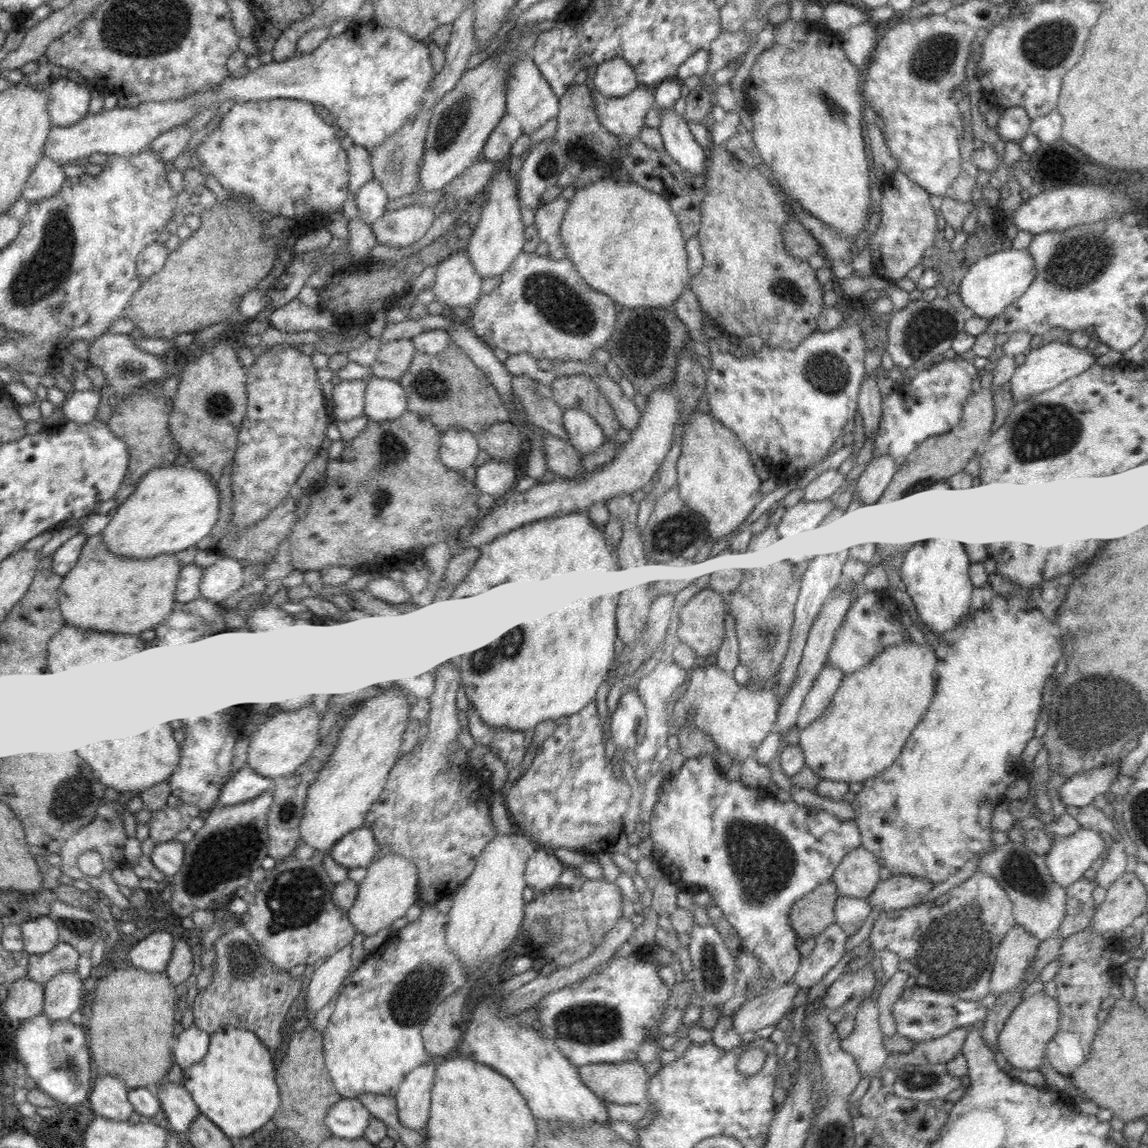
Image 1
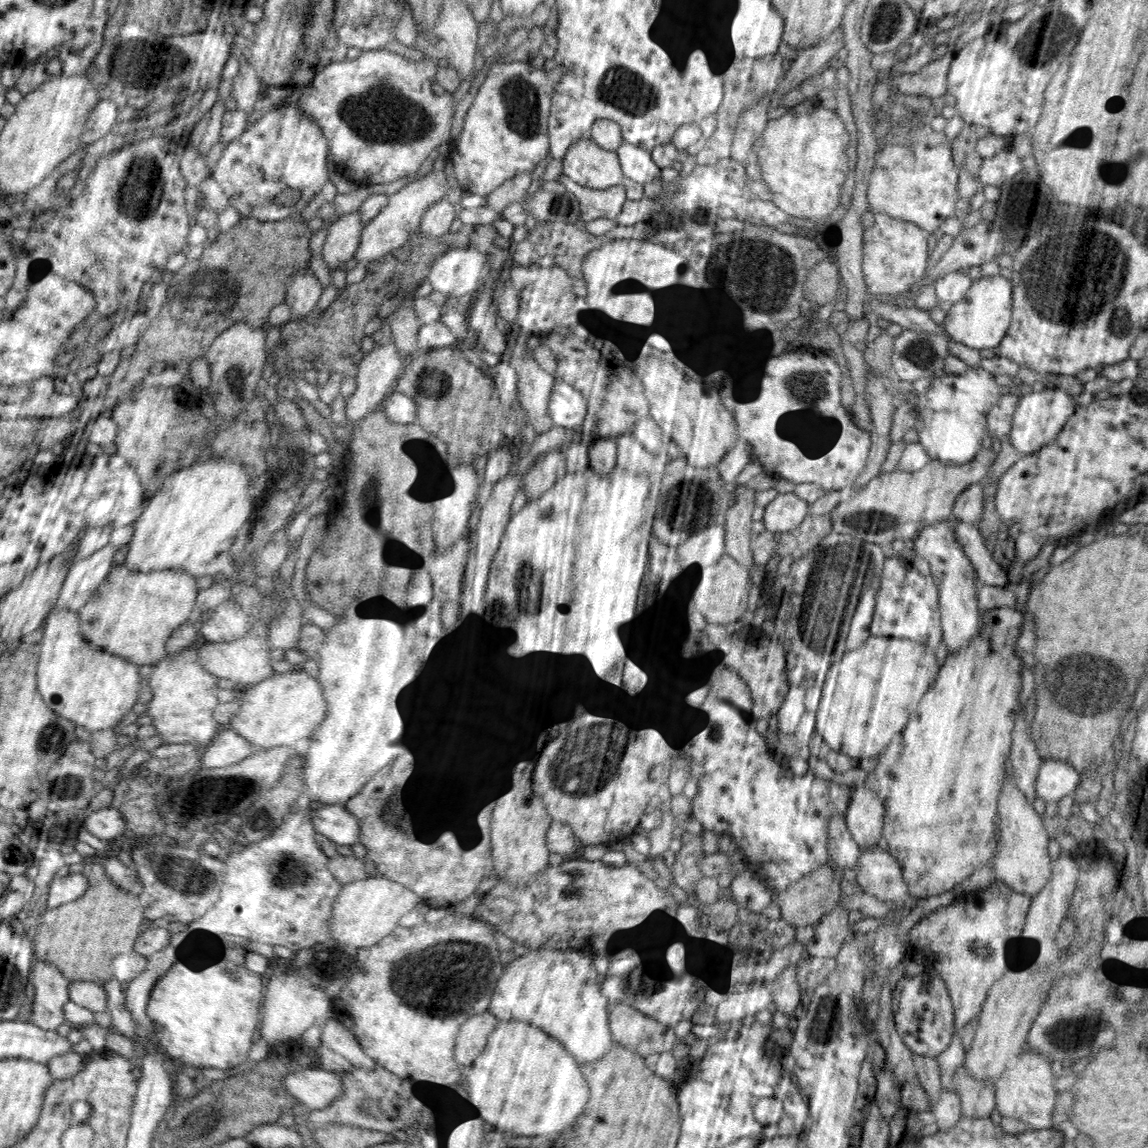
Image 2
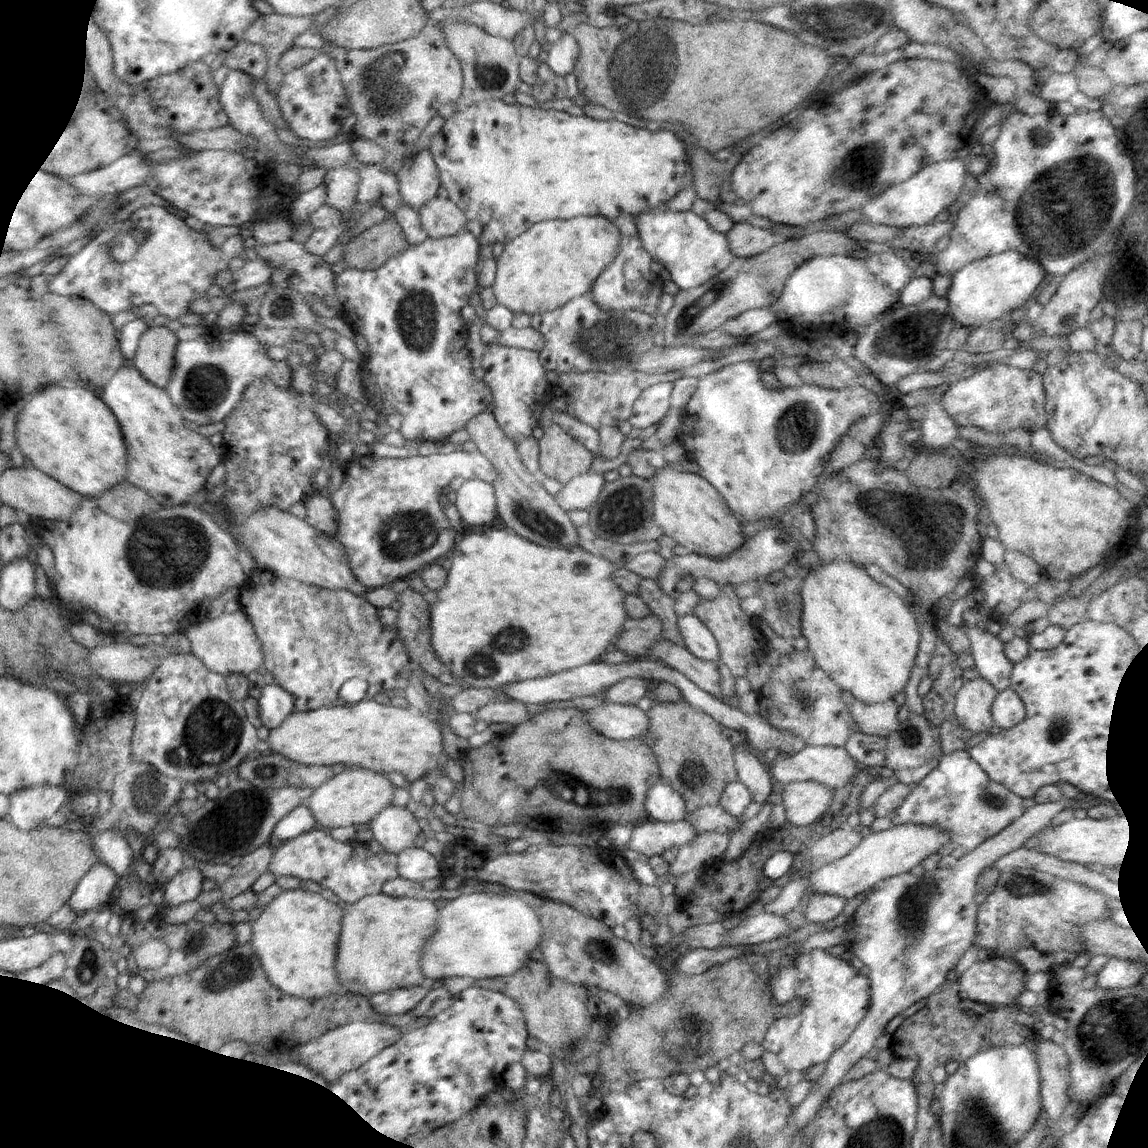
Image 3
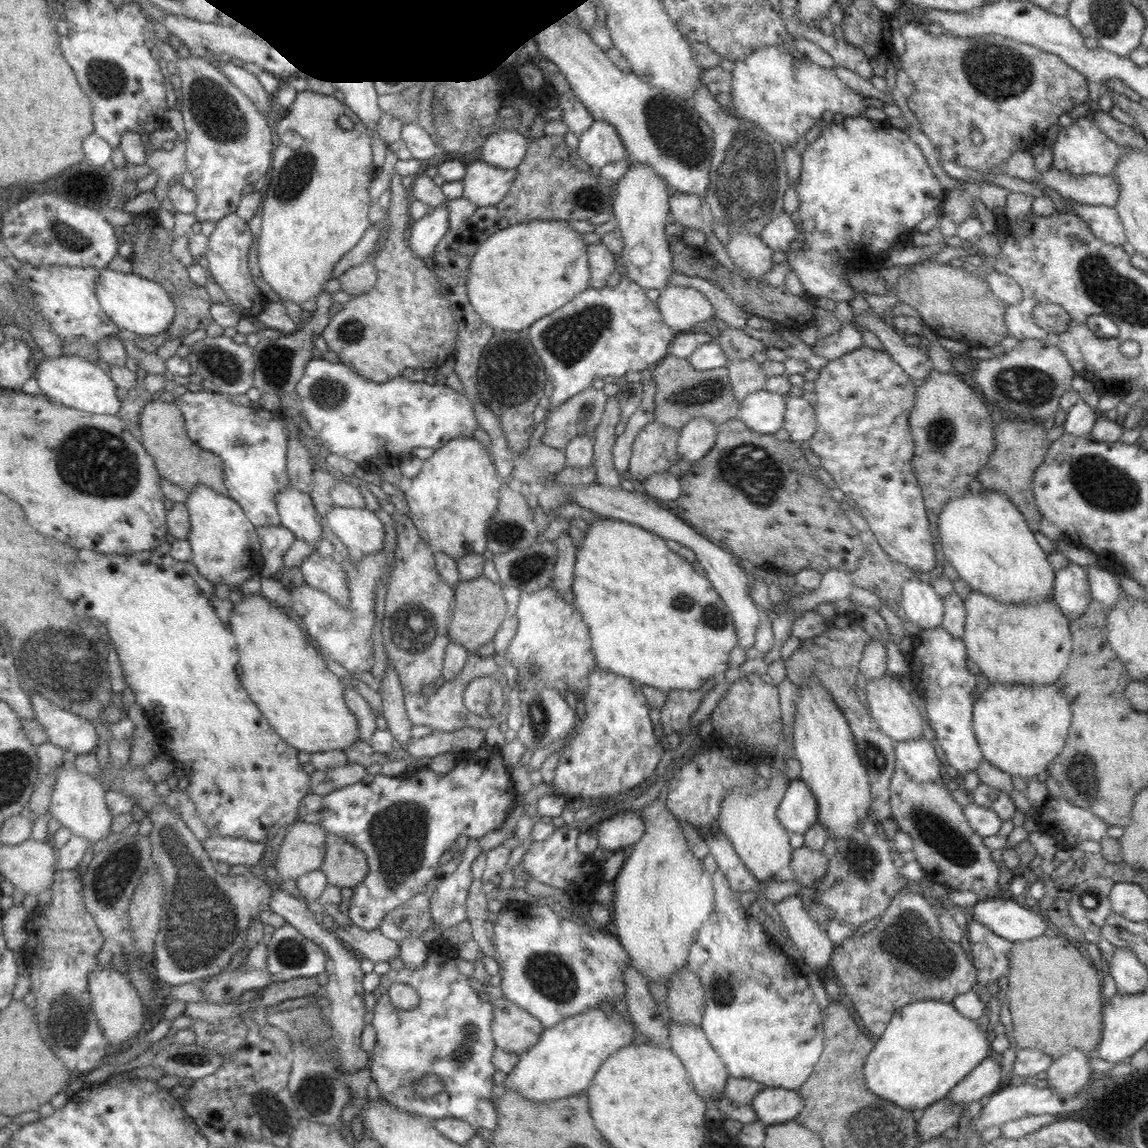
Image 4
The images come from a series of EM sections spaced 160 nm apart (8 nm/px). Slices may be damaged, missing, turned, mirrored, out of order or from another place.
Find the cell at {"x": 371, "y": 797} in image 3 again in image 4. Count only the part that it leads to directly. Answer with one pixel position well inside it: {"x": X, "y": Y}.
{"x": 892, "y": 709}

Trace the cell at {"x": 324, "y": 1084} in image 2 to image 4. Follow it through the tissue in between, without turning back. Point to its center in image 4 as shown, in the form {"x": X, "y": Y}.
{"x": 772, "y": 1106}

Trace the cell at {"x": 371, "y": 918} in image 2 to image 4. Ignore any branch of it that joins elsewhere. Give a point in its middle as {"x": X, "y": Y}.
{"x": 752, "y": 825}

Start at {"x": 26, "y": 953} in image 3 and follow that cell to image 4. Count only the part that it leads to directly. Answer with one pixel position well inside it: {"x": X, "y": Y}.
{"x": 1130, "y": 978}

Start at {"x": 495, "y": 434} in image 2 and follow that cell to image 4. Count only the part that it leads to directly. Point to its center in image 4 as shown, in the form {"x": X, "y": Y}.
{"x": 682, "y": 393}

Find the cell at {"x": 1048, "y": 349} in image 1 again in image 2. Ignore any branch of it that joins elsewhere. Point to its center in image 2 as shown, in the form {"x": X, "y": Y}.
{"x": 1040, "y": 416}

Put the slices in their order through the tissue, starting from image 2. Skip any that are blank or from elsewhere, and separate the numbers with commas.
2, 3, 1, 4

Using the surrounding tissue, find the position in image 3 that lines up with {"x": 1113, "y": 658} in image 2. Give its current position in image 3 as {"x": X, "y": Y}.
{"x": 667, "y": 59}

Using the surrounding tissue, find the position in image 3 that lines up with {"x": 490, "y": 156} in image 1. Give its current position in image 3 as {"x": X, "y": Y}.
{"x": 898, "y": 803}

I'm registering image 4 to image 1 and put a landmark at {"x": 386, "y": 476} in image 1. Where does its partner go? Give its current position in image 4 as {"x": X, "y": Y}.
{"x": 759, "y": 482}

